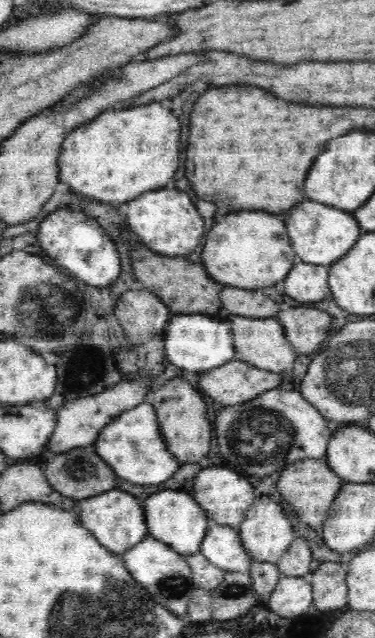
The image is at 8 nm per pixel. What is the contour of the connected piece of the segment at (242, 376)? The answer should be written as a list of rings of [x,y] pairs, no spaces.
[[[237,359],[199,375],[203,375],[199,378],[199,389],[211,399],[225,405],[249,401],[283,383],[283,376],[280,373],[259,369]]]

